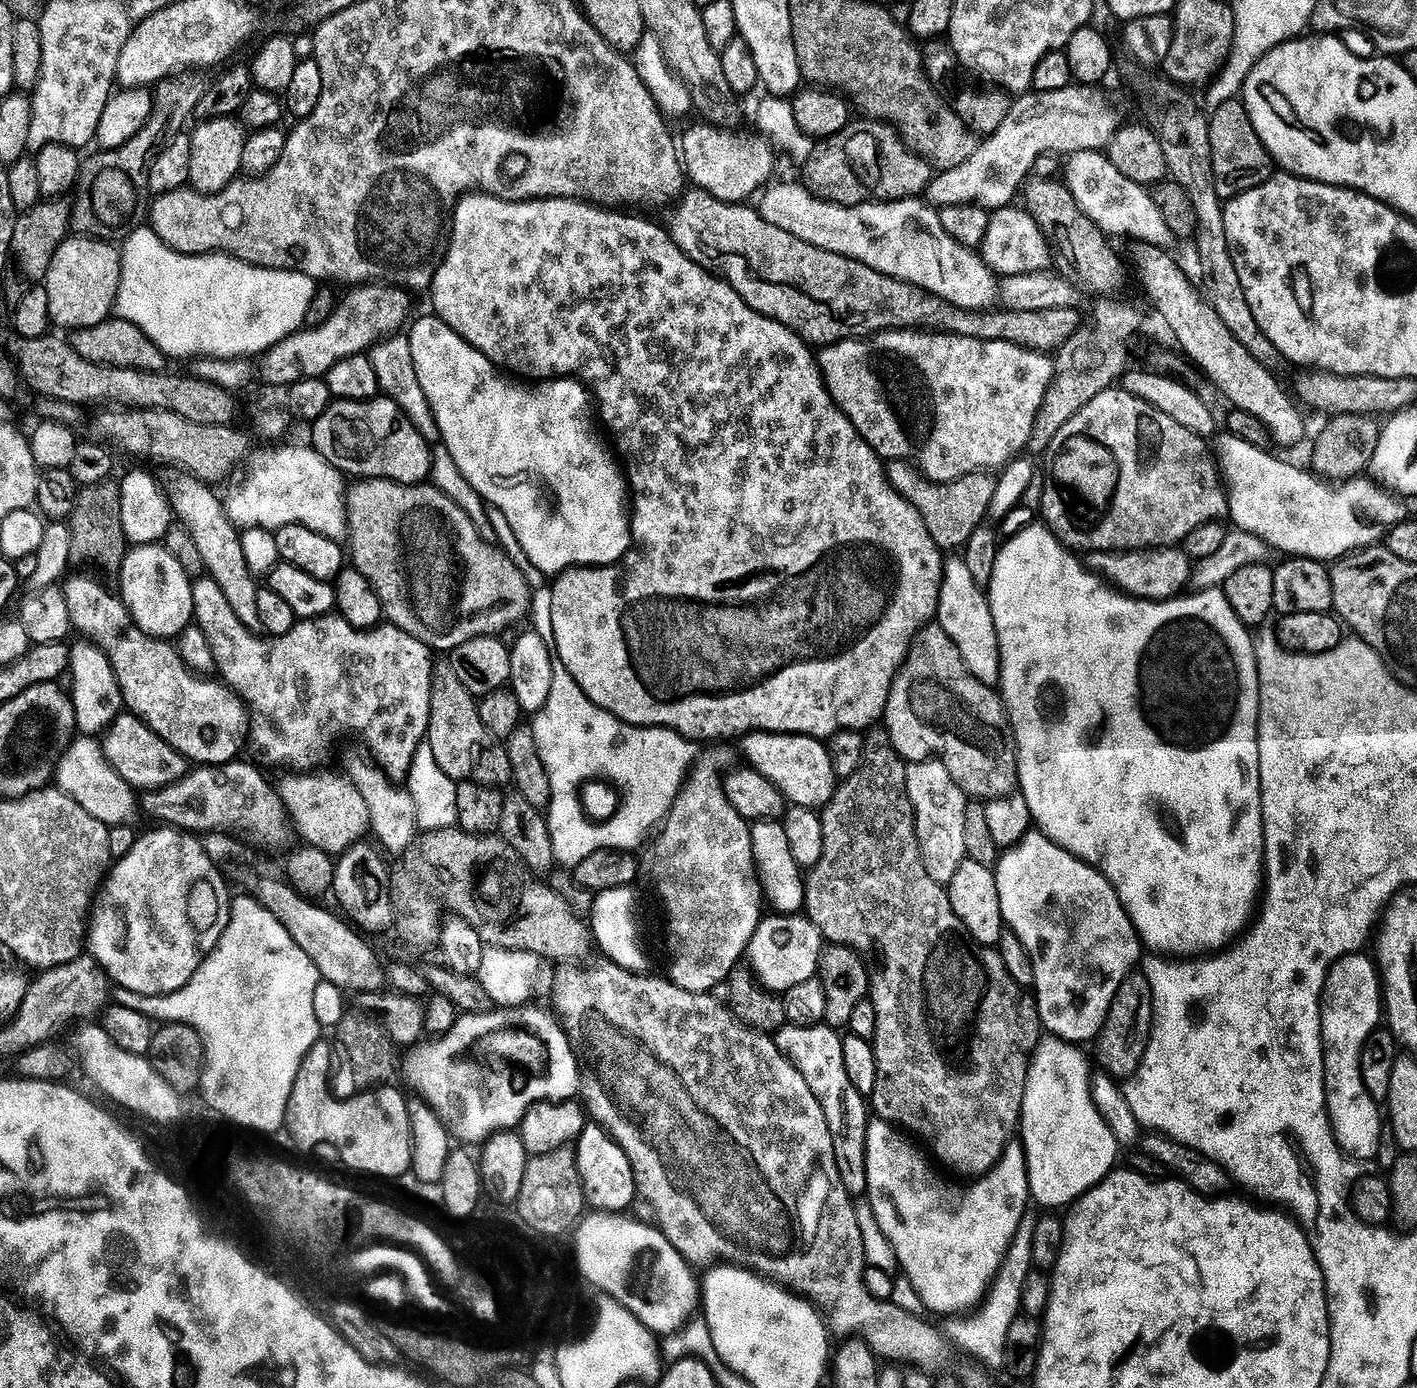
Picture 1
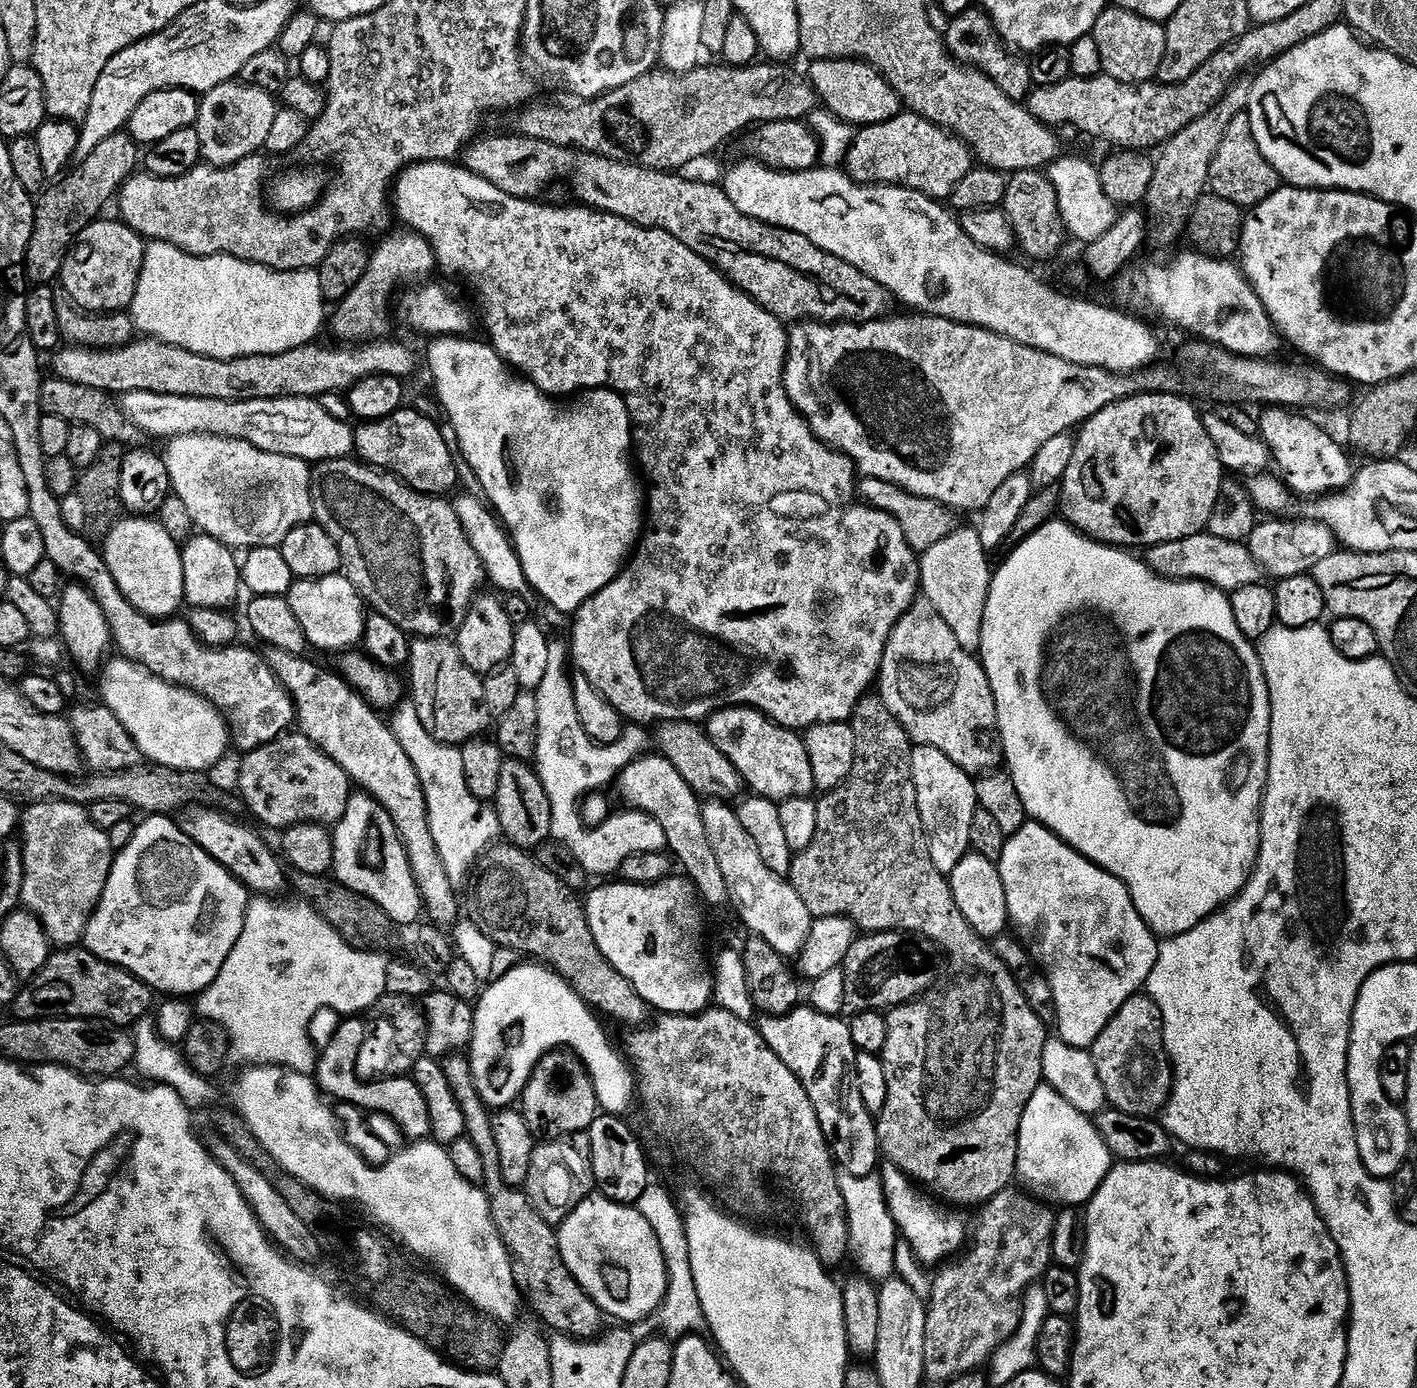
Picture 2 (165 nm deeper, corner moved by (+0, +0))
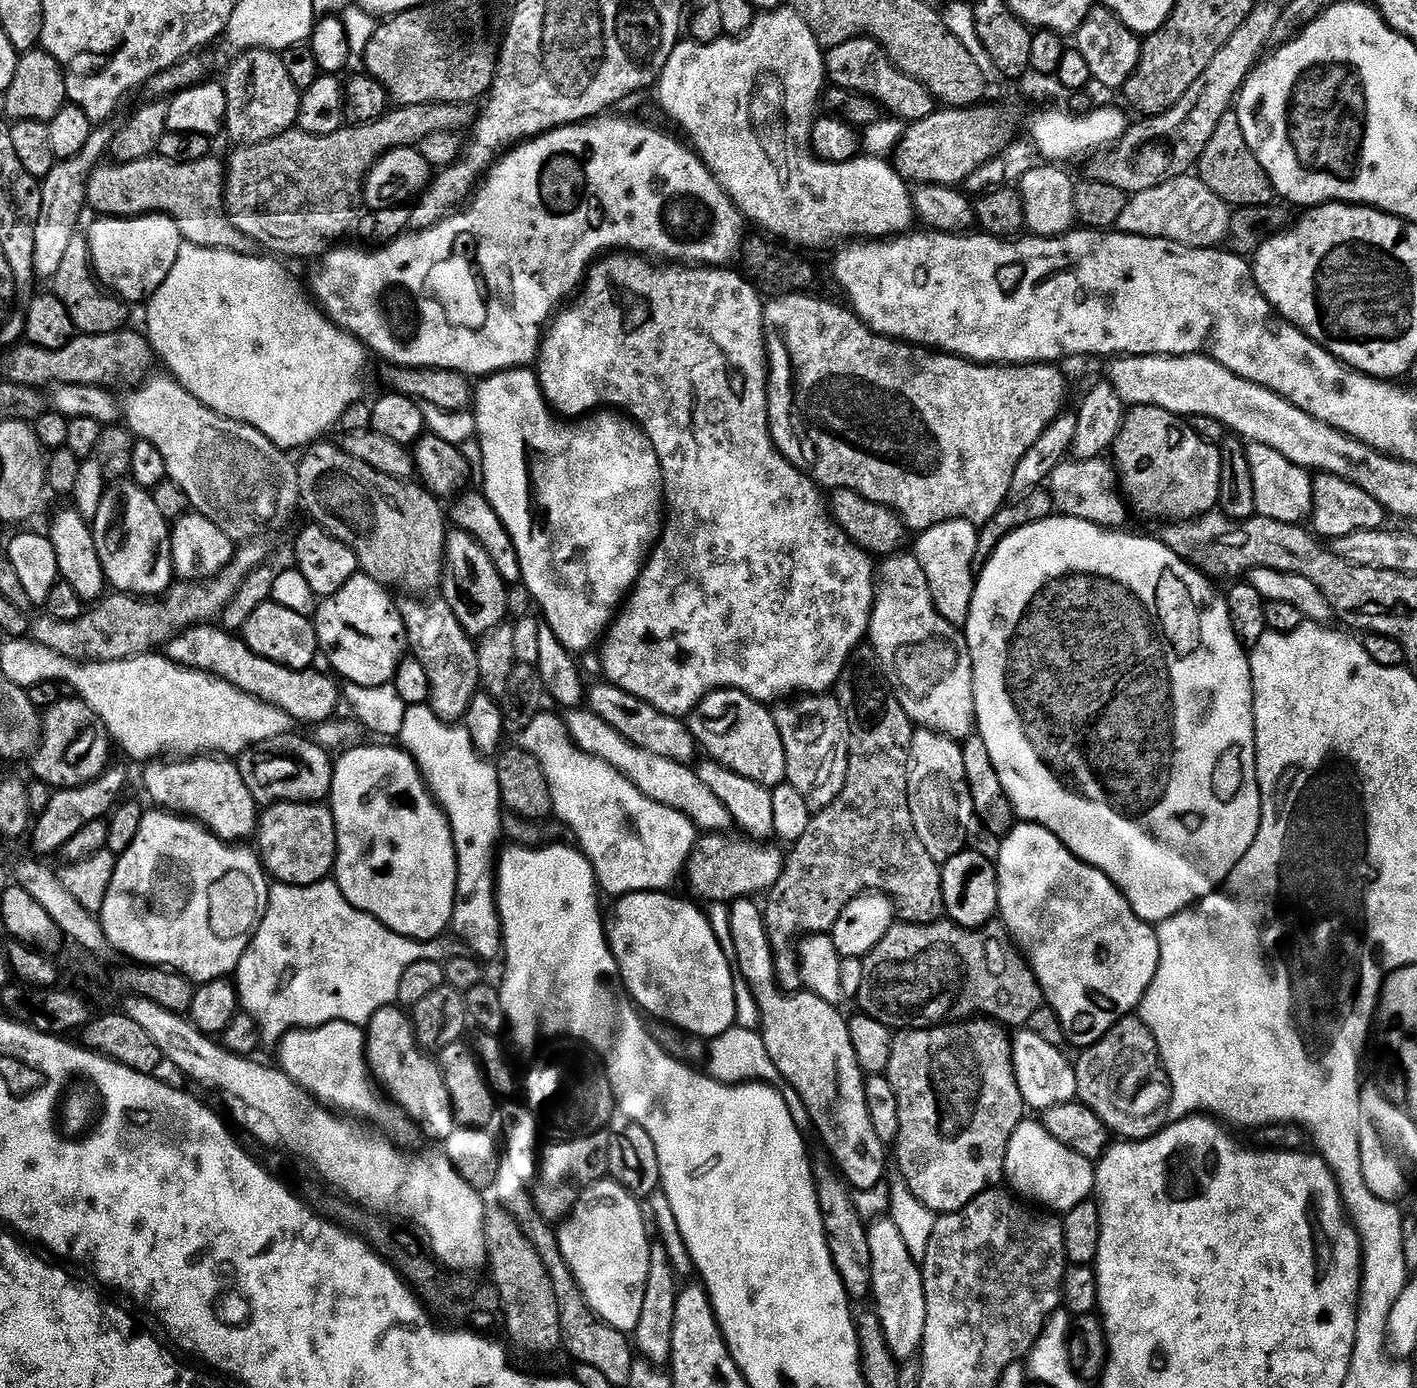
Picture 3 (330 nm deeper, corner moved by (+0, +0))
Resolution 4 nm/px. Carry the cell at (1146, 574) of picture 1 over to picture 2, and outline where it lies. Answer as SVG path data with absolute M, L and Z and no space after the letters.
M1207 534L1187 536L1178 542L1166 542L1147 549L1146 563L1152 571L1169 580L1200 580L1219 588L1225 594L1231 594L1242 586L1259 584L1262 569L1256 559L1248 553L1243 543L1226 542Z

